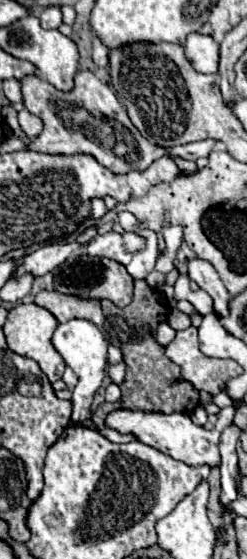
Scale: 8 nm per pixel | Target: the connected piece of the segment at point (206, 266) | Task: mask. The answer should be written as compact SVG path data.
M193 257L187 259L187 273L189 279L195 281L201 289L205 289L213 301L215 301L215 313L219 315L227 315L227 301L229 301L229 293L221 281L221 277L215 273L215 267L209 261L203 261L201 257Z

